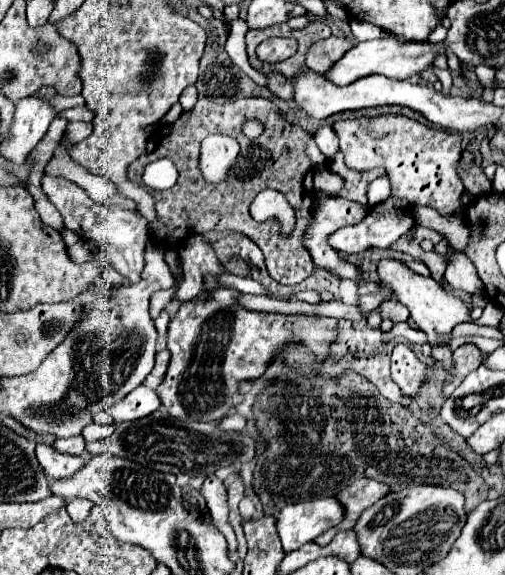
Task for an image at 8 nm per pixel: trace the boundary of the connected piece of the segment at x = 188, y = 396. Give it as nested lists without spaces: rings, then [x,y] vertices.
[[[205,275],[203,291],[211,291],[209,297],[203,293],[193,303],[181,303],[177,315],[169,323],[167,349],[171,351],[171,363],[163,383],[157,387],[157,395],[171,417],[181,421],[221,421],[235,405],[239,383],[259,379],[271,361],[289,343],[307,347],[317,361],[329,357],[329,347],[337,339],[337,319],[311,317],[311,315],[281,315],[281,313],[255,313],[239,305],[239,291],[223,287],[217,275]]]

